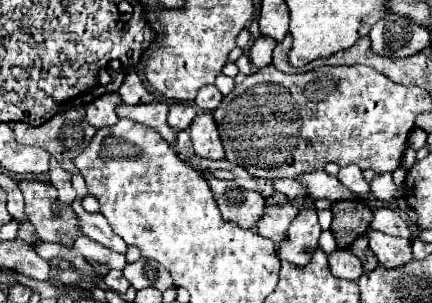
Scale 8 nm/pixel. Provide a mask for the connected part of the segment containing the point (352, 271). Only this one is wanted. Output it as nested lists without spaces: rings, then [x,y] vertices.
[[[335,249],[329,255],[329,267],[337,277],[349,279],[349,281],[357,281],[357,277],[361,277],[363,267],[357,255],[353,255],[349,249]]]

